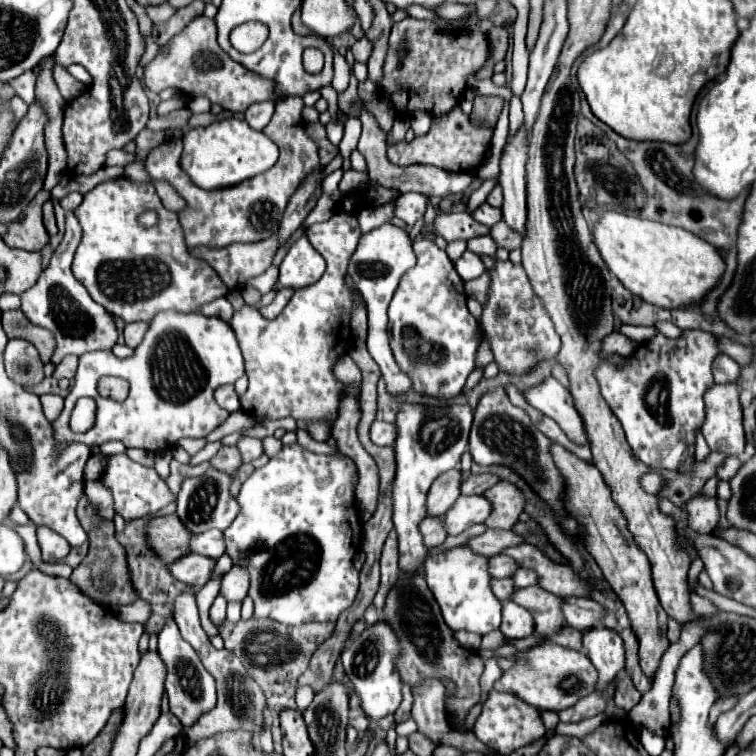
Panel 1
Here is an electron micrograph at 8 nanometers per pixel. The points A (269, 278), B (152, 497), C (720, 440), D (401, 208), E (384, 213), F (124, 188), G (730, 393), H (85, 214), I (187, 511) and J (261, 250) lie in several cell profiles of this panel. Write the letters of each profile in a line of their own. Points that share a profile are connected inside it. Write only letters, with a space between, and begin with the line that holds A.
A
B
C G
D
E
F H
I
J

